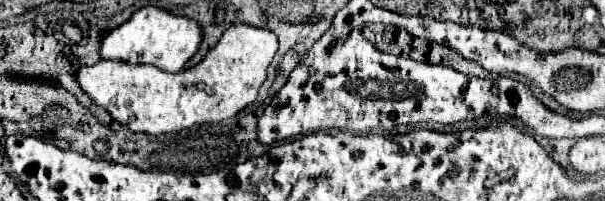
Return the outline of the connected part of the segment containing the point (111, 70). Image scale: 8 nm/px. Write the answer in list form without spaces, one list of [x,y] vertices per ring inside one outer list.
[[[233,25],[227,29],[201,63],[177,73],[161,71],[153,65],[131,67],[117,61],[99,61],[93,67],[81,67],[77,81],[95,105],[105,107],[115,121],[137,133],[171,133],[195,123],[215,123],[237,115],[251,105],[261,83],[267,79],[267,67],[277,53],[277,35],[263,27]]]

